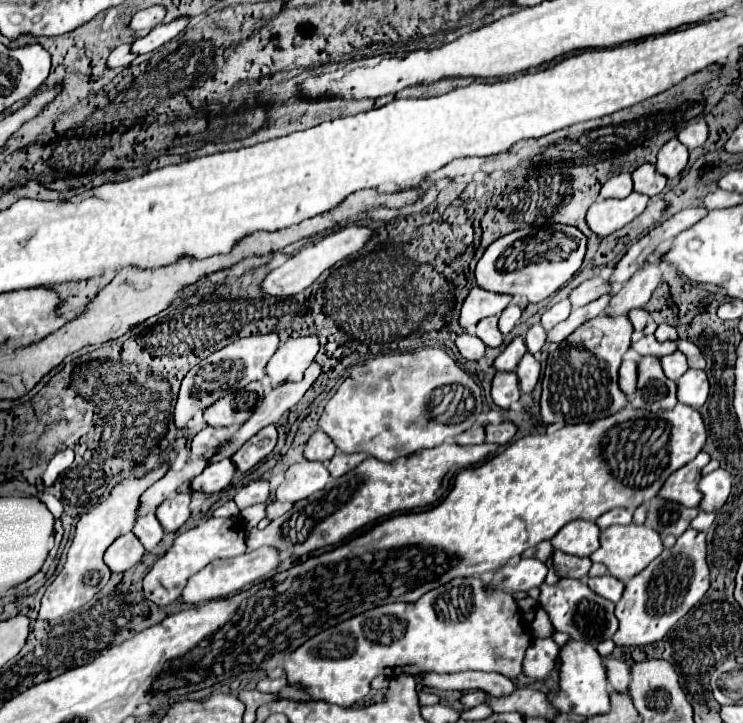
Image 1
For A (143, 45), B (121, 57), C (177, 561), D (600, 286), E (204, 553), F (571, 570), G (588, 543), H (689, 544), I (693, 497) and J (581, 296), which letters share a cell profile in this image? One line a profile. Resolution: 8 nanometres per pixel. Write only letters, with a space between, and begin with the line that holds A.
A
B
C E
D J
F
G
H
I

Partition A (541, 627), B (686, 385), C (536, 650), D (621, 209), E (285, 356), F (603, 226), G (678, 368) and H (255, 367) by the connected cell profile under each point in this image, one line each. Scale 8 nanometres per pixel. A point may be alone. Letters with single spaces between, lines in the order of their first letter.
A
B
C
D F
E
G
H

